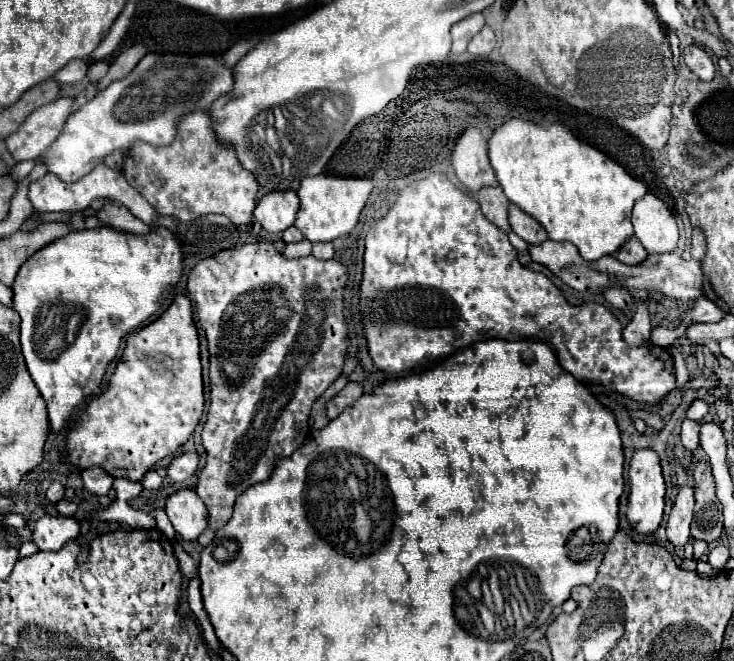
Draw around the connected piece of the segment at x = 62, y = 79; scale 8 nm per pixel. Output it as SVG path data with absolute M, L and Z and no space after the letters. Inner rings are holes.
M72 60L60 72L54 74L54 80L60 84L72 84L86 78L86 72L88 72L88 64L84 60Z

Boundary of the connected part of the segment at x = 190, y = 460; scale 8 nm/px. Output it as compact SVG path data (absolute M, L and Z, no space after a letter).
M184 452L182 456L174 458L170 468L168 468L168 476L174 480L174 482L184 482L186 478L194 476L196 470L198 470L198 464L200 464L200 458L196 452Z

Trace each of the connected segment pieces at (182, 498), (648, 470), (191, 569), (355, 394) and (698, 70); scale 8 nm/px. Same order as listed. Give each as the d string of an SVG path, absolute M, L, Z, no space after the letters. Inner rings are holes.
M192 488L178 490L166 500L166 514L182 540L196 540L208 526L208 512L204 502Z
M644 448L644 450L634 452L630 460L630 470L628 470L628 486L630 486L630 492L628 492L626 518L632 530L636 530L638 534L654 534L664 514L664 492L666 492L660 460L654 450Z
M174 542L174 554L176 554L178 562L180 562L180 570L182 570L182 574L184 574L188 580L198 578L198 564L184 552L184 548L182 548L180 542Z
M348 382L346 388L340 390L340 392L328 402L328 406L326 406L328 418L334 420L348 404L356 402L360 396L362 396L362 384L358 384L358 382Z
M688 46L688 48L684 48L684 62L686 62L686 66L688 66L700 80L710 82L710 80L714 78L716 68L714 68L714 62L712 62L710 54L708 54L704 48L700 48L700 46Z

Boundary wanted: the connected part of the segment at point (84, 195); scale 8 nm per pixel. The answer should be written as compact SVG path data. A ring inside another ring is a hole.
M104 164L94 168L88 176L80 178L76 184L64 184L54 174L46 174L44 178L30 184L30 194L28 196L30 196L30 202L32 202L36 212L80 212L80 210L86 210L90 206L90 202L96 200L96 198L110 198L110 200L122 202L136 218L140 218L148 226L154 226L156 220L158 220L158 212L140 196L140 192L136 192L126 182L122 172L112 170L112 168L104 166Z

